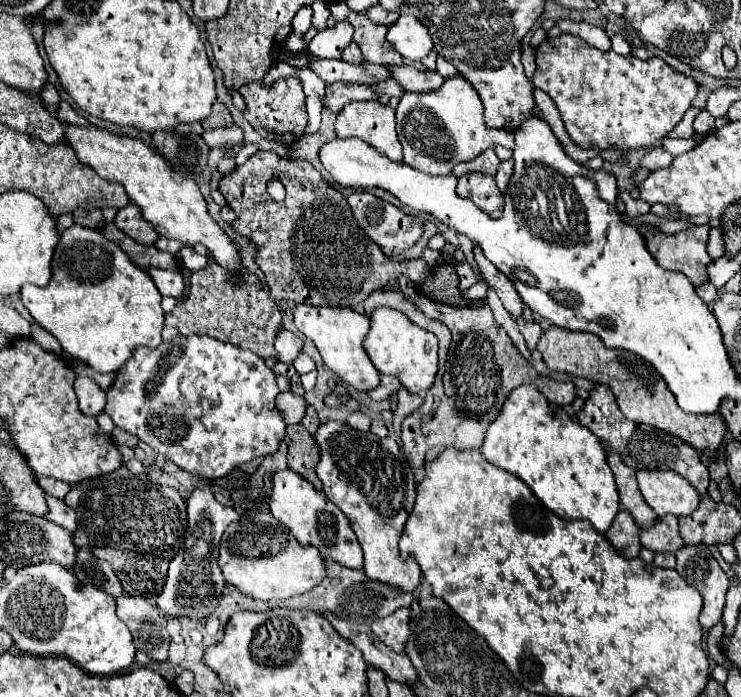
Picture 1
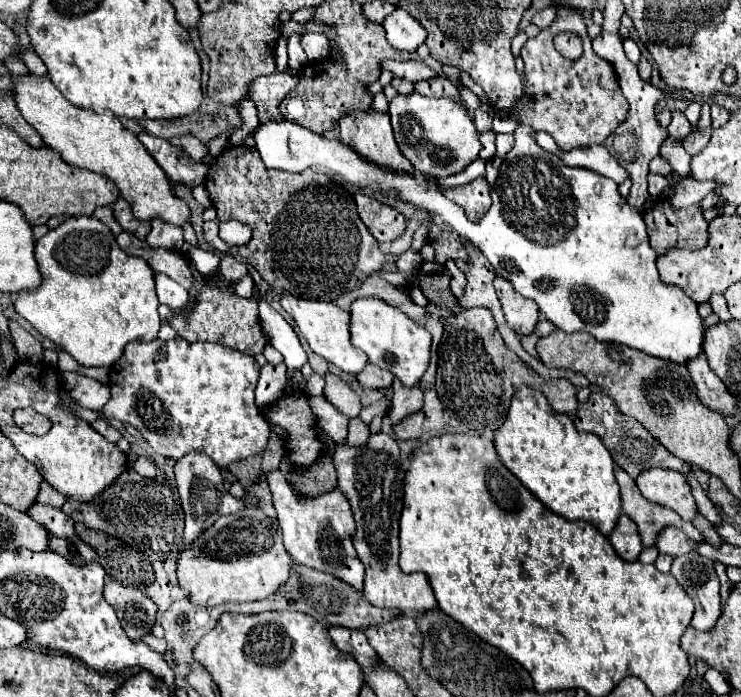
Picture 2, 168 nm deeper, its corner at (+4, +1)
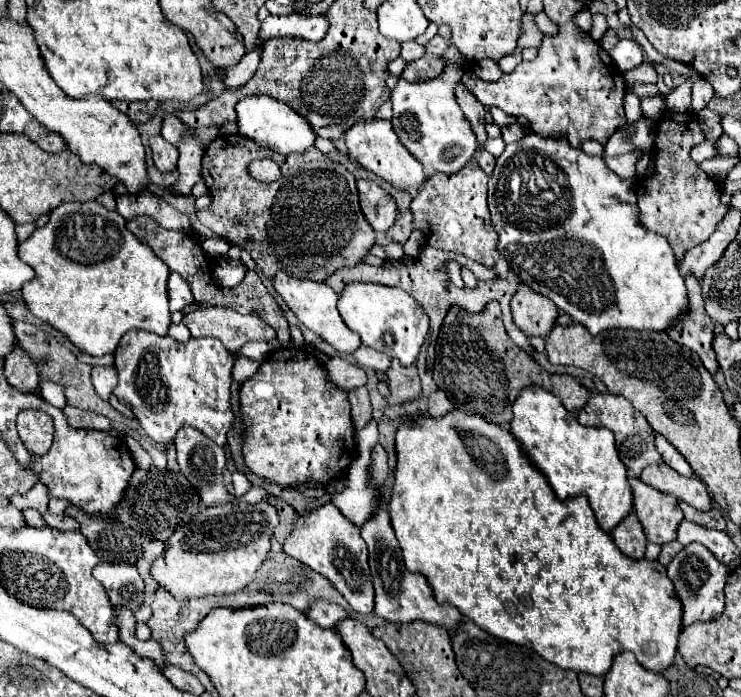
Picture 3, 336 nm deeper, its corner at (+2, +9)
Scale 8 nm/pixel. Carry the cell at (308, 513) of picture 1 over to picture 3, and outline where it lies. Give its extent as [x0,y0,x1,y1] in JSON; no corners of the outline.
[284,504,374,614]

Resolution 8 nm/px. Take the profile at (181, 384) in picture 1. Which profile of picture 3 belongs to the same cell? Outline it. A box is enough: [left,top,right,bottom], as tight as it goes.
[114,330,236,446]

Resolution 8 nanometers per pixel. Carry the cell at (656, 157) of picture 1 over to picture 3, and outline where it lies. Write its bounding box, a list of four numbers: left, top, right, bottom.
[692,140,716,164]

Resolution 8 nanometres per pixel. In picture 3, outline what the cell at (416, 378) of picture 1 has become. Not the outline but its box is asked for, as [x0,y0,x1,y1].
[338,282,430,364]

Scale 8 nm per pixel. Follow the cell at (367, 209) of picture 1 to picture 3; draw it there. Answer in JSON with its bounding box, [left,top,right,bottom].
[358,180,398,232]

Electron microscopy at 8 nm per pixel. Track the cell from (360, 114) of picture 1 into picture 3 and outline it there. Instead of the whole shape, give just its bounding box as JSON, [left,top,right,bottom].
[346,120,426,194]

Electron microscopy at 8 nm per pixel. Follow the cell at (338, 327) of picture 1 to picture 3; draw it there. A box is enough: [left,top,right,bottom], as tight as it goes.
[274,272,360,354]

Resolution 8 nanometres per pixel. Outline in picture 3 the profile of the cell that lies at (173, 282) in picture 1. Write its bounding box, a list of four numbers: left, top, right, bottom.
[168,272,194,310]

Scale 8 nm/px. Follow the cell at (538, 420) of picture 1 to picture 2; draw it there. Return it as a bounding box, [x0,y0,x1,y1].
[494,386,622,536]

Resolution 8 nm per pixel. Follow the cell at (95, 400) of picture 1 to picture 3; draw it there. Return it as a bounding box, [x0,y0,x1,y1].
[92,366,116,400]

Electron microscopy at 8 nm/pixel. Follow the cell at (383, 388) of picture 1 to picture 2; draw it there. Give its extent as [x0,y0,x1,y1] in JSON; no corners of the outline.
[356,364,392,388]

